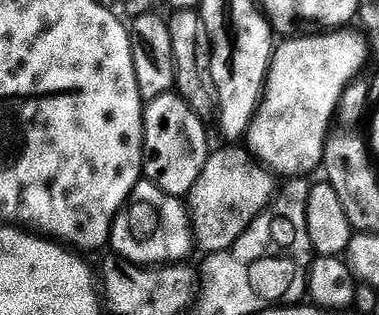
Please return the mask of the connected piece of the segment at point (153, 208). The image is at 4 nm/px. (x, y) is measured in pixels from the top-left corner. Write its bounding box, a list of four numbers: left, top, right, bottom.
[111,180,195,264]

